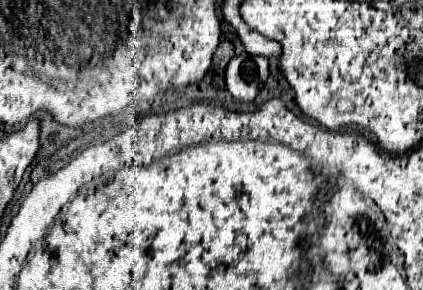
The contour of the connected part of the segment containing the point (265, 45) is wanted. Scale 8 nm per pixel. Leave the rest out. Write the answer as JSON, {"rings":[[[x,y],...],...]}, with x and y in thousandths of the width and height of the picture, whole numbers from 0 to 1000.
{"rings":[[[582,76],[553,83],[553,103],[558,103],[558,117],[563,117],[582,179],[605,186],[605,193],[629,193],[629,200],[657,200],[662,152],[652,138],[638,138],[638,131],[619,124],[615,110],[596,103]]]}

